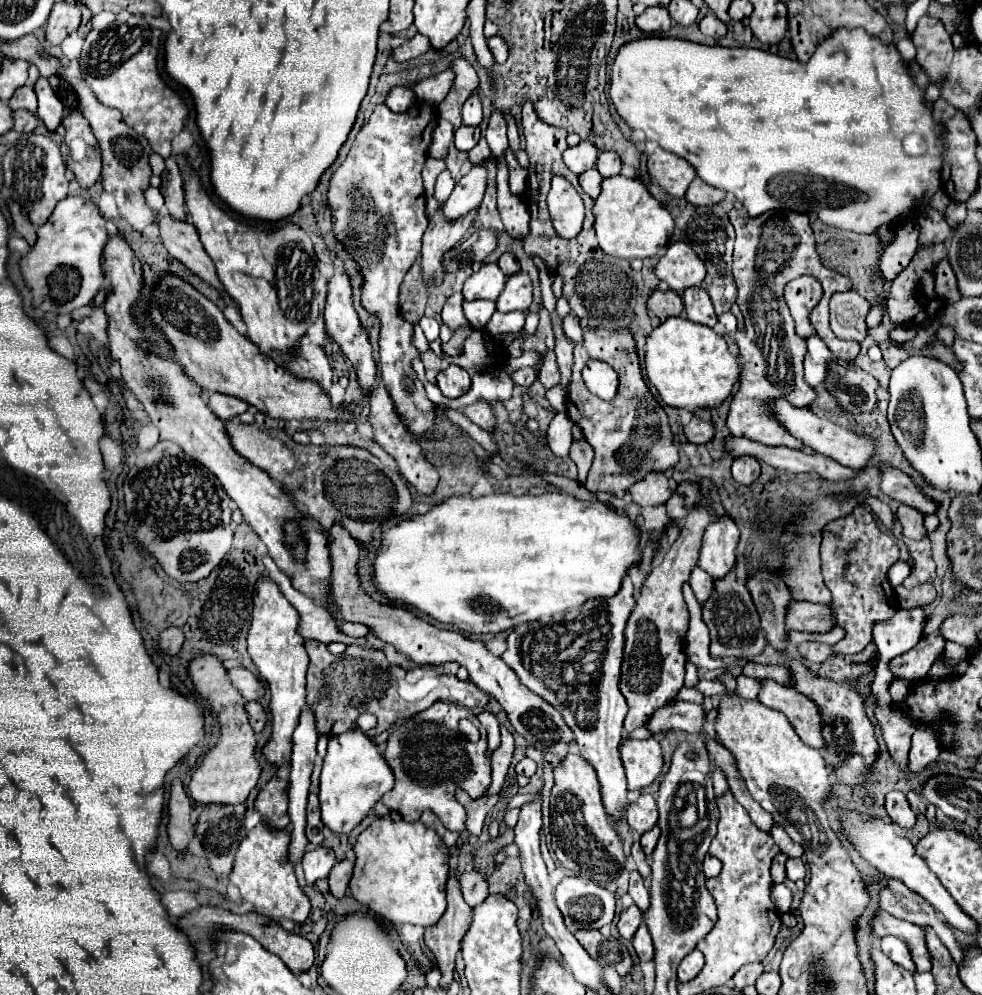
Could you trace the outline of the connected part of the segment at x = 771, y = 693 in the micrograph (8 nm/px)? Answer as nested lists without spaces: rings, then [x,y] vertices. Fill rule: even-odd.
[[[758,678],[758,682],[760,682],[758,700],[768,708],[784,712],[788,722],[792,724],[792,728],[796,730],[796,734],[802,738],[804,744],[812,748],[822,748],[824,746],[820,734],[822,720],[816,704],[804,694],[800,694],[798,690],[784,688],[770,678]]]

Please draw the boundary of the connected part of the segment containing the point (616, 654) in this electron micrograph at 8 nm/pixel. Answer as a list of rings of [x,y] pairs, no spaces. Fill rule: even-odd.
[[[626,574],[622,588],[612,598],[592,598],[584,602],[580,610],[566,612],[558,622],[532,622],[514,628],[508,636],[508,648],[502,654],[502,660],[516,672],[524,686],[560,710],[564,722],[576,736],[580,756],[588,760],[598,774],[604,810],[614,822],[624,818],[630,806],[618,742],[624,732],[624,716],[628,710],[620,694],[624,626],[634,604],[634,586]]]

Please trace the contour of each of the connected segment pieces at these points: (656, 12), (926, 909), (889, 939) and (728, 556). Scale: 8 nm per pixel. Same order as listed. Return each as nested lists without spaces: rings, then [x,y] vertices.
[[[652,6],[652,8],[646,8],[640,16],[636,16],[636,24],[644,32],[662,32],[662,30],[668,30],[672,22],[666,8]]]
[[[884,878],[884,884],[880,888],[880,910],[890,912],[892,916],[918,924],[918,926],[932,926],[942,940],[942,944],[950,950],[954,962],[958,964],[962,958],[962,948],[956,942],[952,930],[948,924],[936,914],[936,910],[914,890],[904,886],[904,882],[894,878]]]
[[[884,936],[880,946],[882,946],[882,952],[884,952],[892,962],[896,962],[896,964],[900,964],[902,968],[914,972],[914,962],[912,962],[910,950],[908,950],[908,946],[906,946],[902,940],[898,940],[896,936]]]
[[[722,516],[712,522],[702,538],[698,566],[706,570],[712,578],[722,578],[736,564],[736,544],[738,544],[738,528],[730,516]]]

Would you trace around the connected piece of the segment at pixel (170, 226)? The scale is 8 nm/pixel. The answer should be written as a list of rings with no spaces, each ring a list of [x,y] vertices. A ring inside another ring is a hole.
[[[158,214],[156,224],[160,228],[160,238],[162,238],[162,244],[166,246],[166,250],[176,260],[184,262],[194,274],[204,278],[204,282],[216,286],[222,292],[226,304],[234,304],[226,296],[226,292],[224,292],[224,288],[222,288],[222,284],[220,284],[220,280],[216,276],[214,264],[212,264],[210,256],[206,254],[206,250],[202,248],[202,242],[198,238],[198,232],[196,232],[194,224],[180,222],[180,220],[172,218],[170,214]]]

